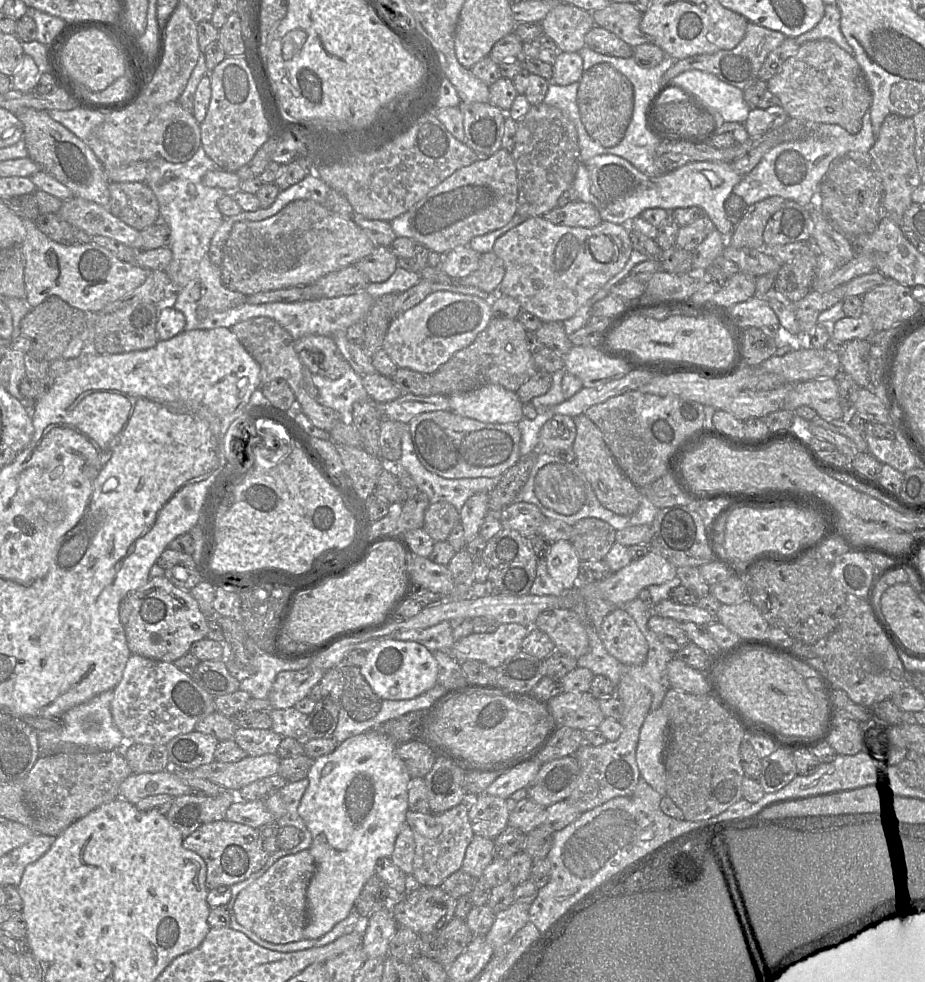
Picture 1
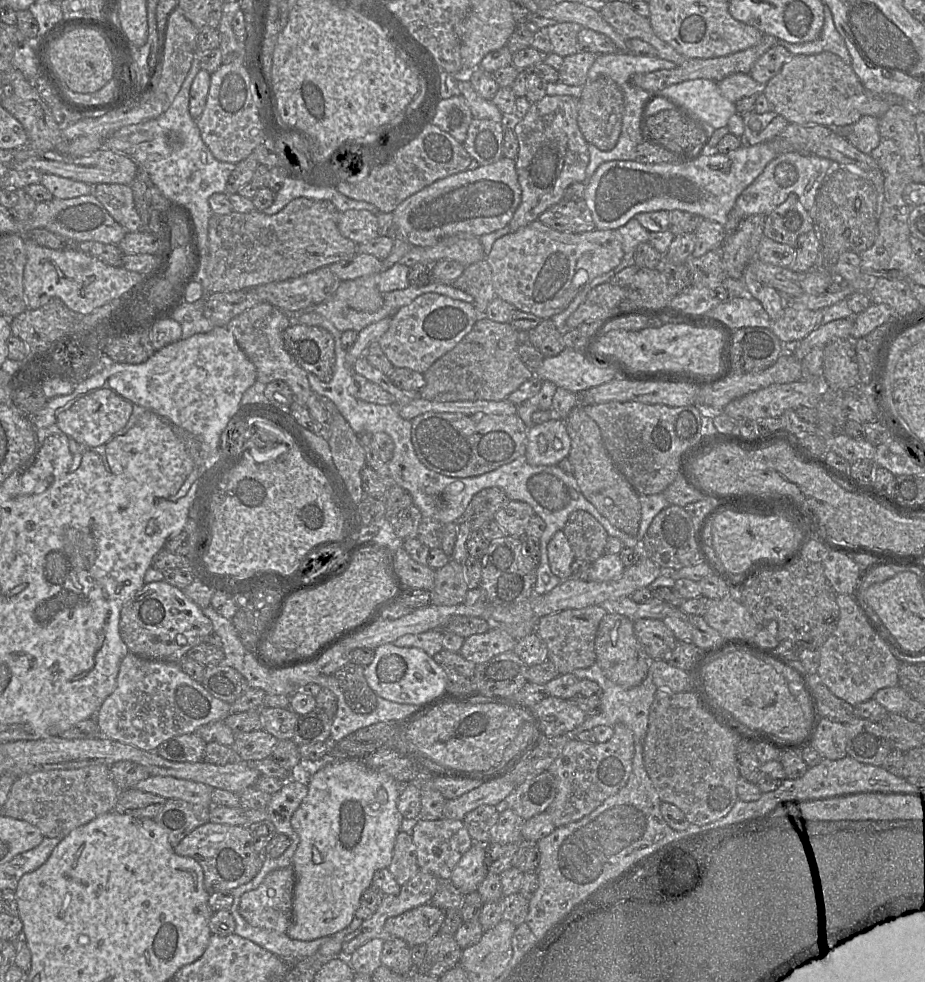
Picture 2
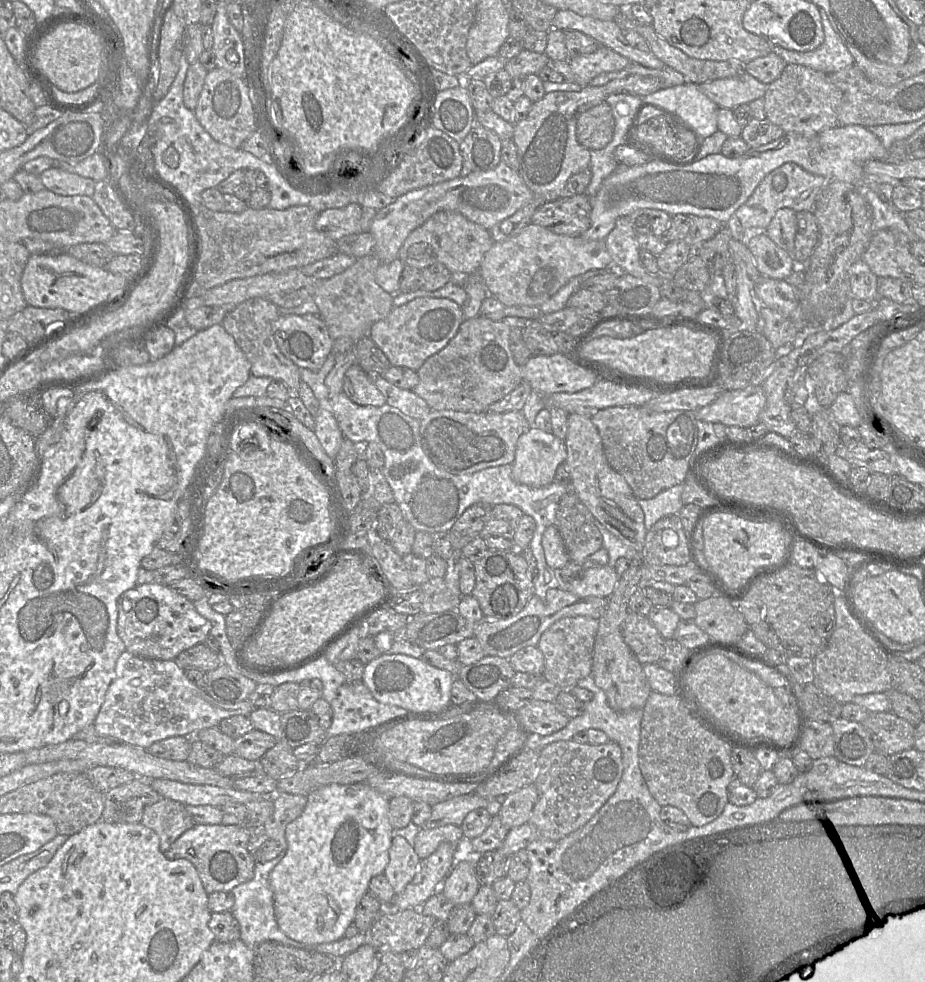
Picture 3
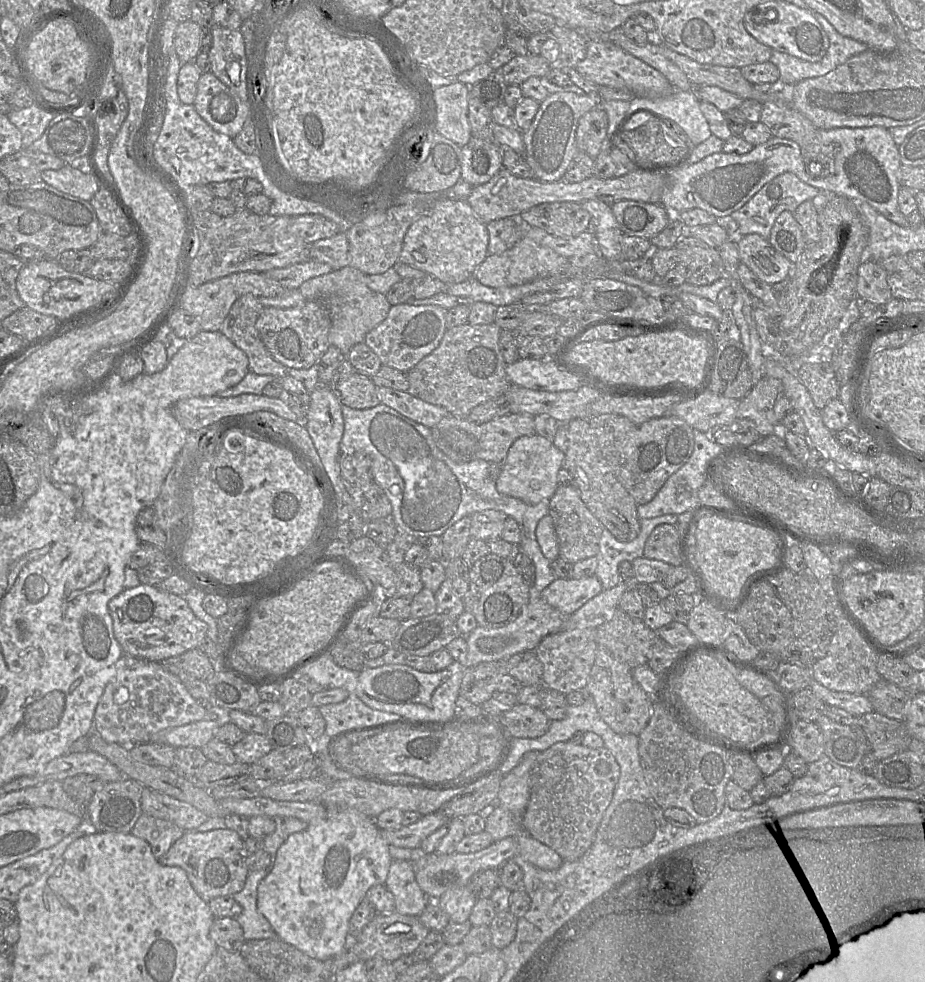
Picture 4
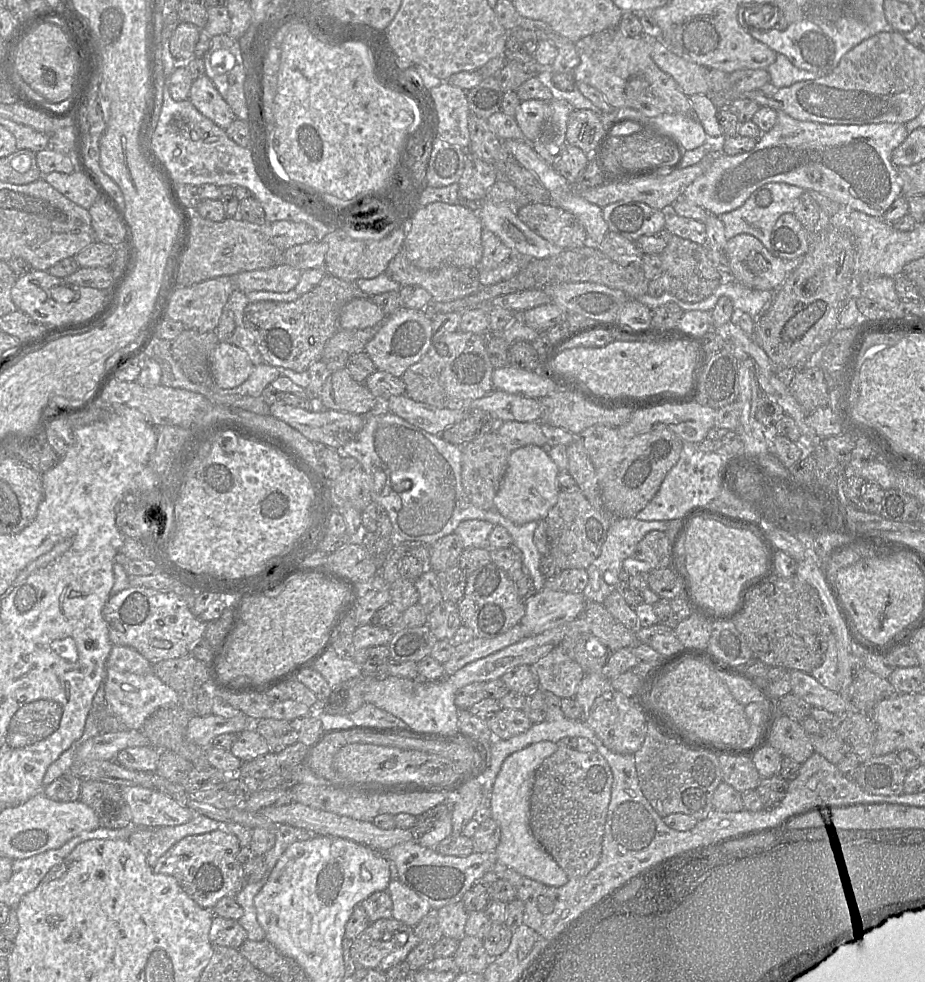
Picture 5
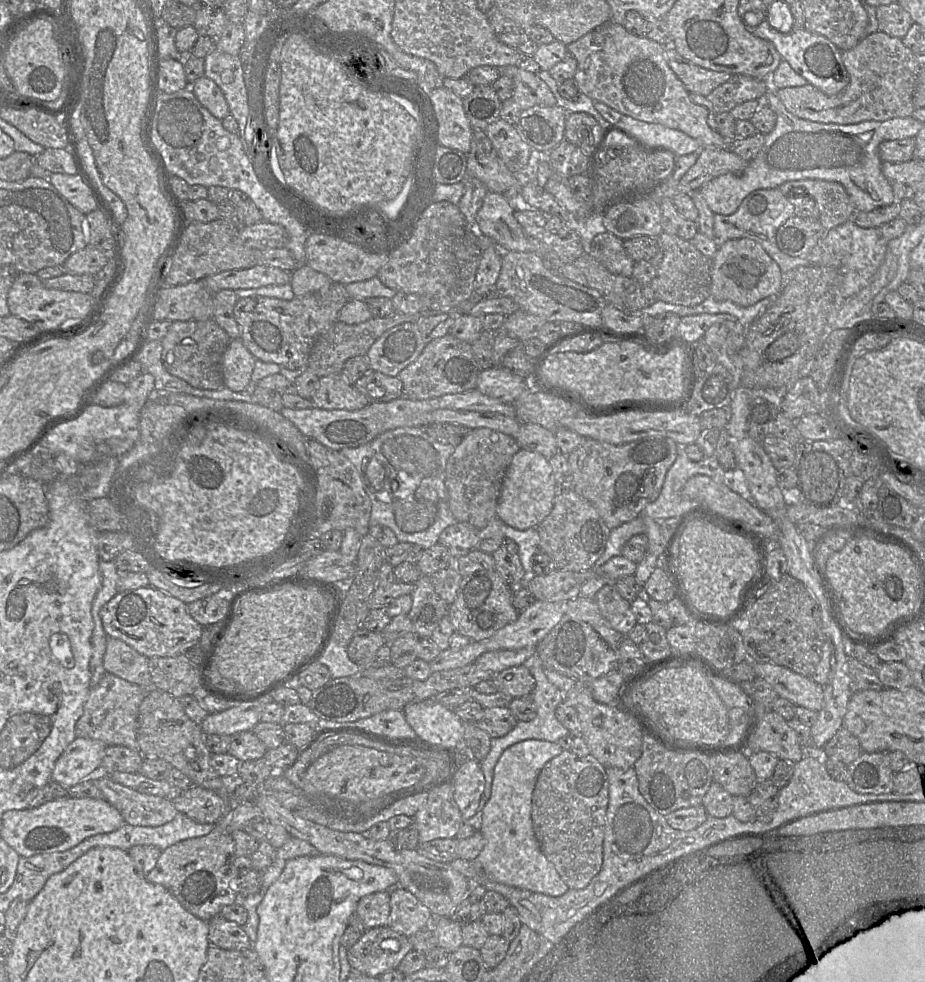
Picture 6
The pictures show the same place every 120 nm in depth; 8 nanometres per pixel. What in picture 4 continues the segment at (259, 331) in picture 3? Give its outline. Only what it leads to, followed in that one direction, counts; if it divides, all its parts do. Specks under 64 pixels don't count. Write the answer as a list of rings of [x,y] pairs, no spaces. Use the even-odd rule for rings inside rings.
[[[251,294],[238,298],[224,319],[220,332],[248,358],[249,371],[282,379],[291,368],[276,361],[263,344],[255,323],[263,310],[259,299]]]

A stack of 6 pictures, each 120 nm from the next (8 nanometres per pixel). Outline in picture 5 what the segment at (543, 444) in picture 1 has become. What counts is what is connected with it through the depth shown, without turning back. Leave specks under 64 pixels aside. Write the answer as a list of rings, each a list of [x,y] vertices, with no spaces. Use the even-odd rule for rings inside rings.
[[[527,445],[512,451],[504,477],[494,497],[494,508],[502,516],[519,525],[544,520],[558,500],[559,472],[546,447]]]

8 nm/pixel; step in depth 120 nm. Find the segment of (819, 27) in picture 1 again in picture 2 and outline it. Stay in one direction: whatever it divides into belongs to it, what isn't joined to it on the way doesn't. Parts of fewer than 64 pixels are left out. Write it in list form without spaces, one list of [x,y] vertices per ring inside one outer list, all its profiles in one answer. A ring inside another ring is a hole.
[[[825,4],[823,27],[816,39],[796,44],[779,41],[778,45],[784,46],[792,56],[831,52],[839,56],[846,64],[851,65],[851,56],[847,50],[846,44],[836,30],[831,11]]]

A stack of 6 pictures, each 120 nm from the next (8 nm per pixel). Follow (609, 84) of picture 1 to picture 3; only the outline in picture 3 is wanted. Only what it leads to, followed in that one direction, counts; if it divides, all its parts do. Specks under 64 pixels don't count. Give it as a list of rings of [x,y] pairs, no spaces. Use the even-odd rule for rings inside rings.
[[[603,101],[579,115],[576,121],[576,138],[588,150],[603,149],[613,137],[614,126],[612,110]]]

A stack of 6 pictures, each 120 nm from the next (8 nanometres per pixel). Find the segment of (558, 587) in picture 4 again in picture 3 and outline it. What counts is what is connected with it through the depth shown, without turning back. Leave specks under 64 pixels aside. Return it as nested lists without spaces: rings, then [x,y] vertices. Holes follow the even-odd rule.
[[[605,565],[587,569],[581,579],[570,584],[563,584],[561,587],[566,587],[579,597],[596,596],[608,598],[614,591],[618,580],[619,576],[615,568]]]

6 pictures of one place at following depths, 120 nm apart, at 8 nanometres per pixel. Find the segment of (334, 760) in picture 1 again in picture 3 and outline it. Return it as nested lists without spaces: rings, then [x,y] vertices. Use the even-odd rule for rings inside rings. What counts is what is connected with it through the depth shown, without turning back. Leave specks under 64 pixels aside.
[[[365,782],[346,785],[329,784],[311,792],[307,796],[307,803],[302,814],[286,826],[286,854],[269,875],[269,883],[273,891],[275,919],[281,931],[289,938],[300,943],[313,945],[333,942],[344,937],[346,929],[354,921],[357,905],[363,895],[368,892],[370,880],[372,877],[383,873],[389,862],[389,850],[394,831],[389,821],[389,802],[390,799],[388,797],[380,794]]]

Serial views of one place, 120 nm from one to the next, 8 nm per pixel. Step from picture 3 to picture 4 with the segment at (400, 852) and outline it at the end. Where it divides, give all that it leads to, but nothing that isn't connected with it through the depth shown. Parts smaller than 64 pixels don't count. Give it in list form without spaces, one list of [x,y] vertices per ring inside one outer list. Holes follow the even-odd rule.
[[[393,860],[384,885],[394,895],[395,911],[399,914],[419,917],[429,903],[416,881],[410,861]]]

